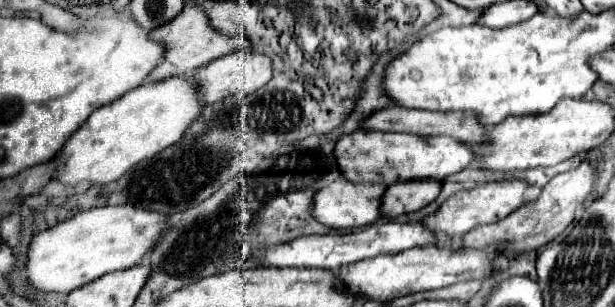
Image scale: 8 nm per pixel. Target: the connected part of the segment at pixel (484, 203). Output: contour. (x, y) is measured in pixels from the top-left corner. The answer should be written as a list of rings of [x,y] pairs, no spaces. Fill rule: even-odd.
[[[505,177],[499,181],[489,181],[483,185],[477,185],[473,189],[467,191],[459,191],[455,195],[451,195],[439,209],[439,213],[427,215],[425,223],[429,223],[429,227],[437,227],[437,231],[441,231],[441,235],[445,235],[445,239],[441,239],[441,245],[449,245],[453,237],[457,235],[465,235],[467,231],[471,231],[477,225],[485,225],[485,223],[495,223],[499,219],[505,219],[509,213],[513,213],[517,207],[521,207],[525,203],[525,193],[531,185],[525,179],[519,177]]]

